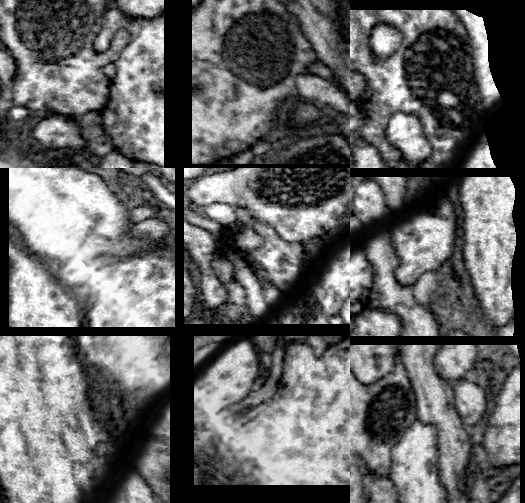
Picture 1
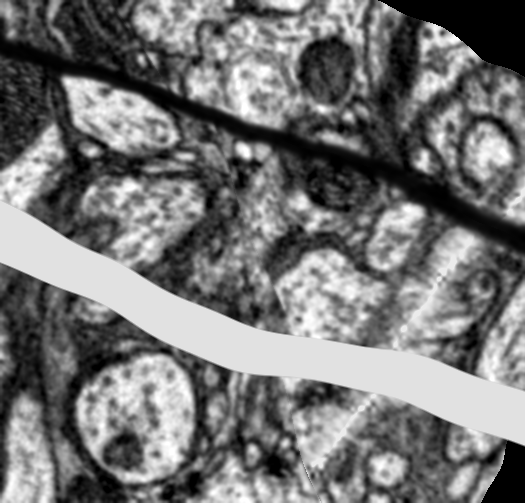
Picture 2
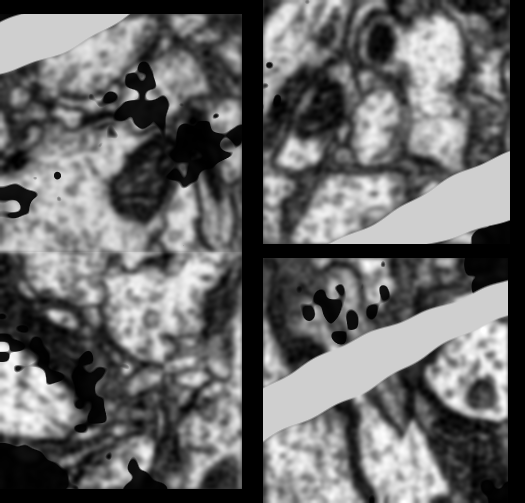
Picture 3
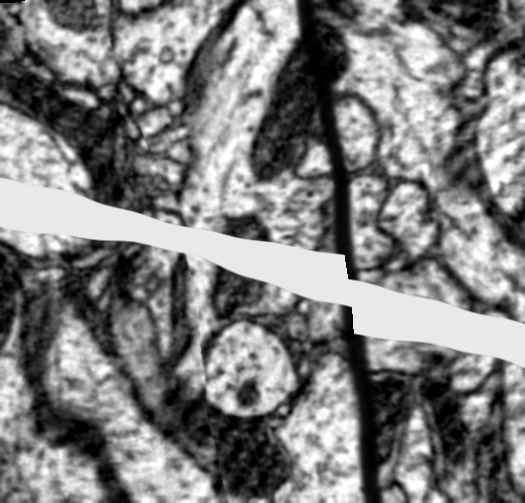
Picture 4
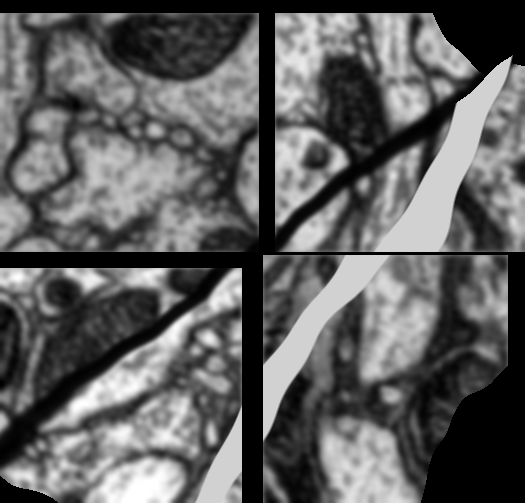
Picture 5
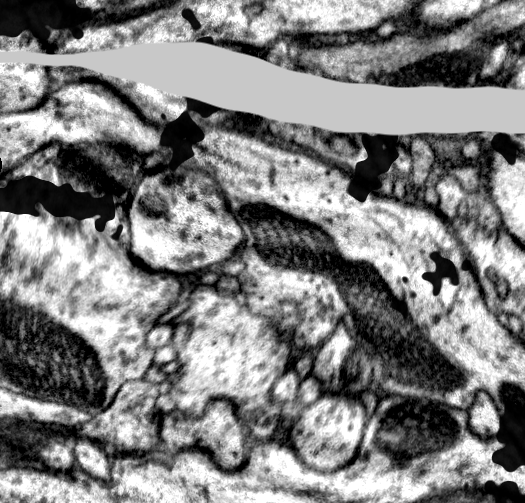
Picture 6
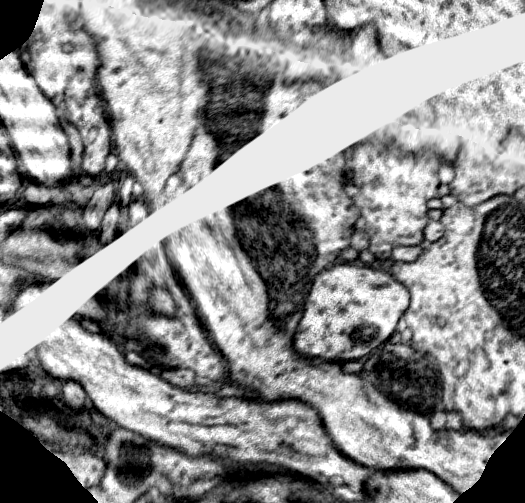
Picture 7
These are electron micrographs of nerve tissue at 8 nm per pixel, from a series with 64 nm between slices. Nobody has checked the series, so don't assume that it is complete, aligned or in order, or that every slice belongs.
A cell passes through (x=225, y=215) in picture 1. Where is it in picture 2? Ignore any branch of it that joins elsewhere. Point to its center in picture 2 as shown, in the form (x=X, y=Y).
(x=243, y=153)

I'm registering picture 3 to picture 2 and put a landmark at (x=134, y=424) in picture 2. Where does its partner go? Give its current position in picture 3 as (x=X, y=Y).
(x=475, y=372)

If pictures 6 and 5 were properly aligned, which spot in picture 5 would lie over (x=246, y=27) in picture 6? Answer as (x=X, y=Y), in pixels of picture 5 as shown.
(x=378, y=233)

